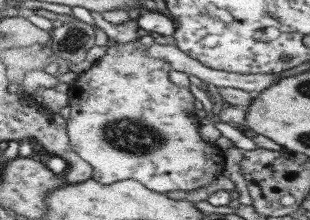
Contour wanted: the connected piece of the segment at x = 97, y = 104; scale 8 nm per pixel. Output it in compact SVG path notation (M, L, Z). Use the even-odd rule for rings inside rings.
M141 37L136 42L127 42L109 46L105 54L95 63L90 65L86 71L78 74L78 78L69 85L66 91L68 96L68 105L70 106L69 116L66 124L63 126L66 129L66 136L70 143L71 149L83 160L90 165L92 169L92 177L100 184L110 184L114 181L121 181L124 179L135 180L144 185L147 189L157 193L166 193L167 191L191 191L199 189L211 183L217 176L220 175L222 166L222 155L224 151L217 148L214 143L207 143L200 138L198 134L198 119L194 116L193 111L193 96L187 87L175 86L169 82L167 72L170 70L170 65L158 57L149 57L146 55L146 49L149 45L148 39Z

